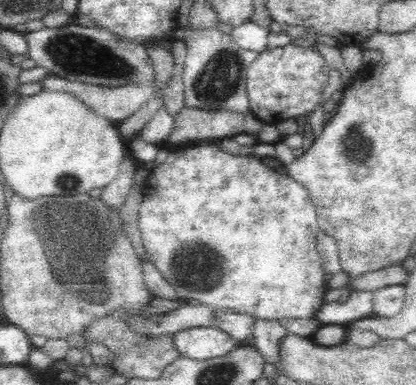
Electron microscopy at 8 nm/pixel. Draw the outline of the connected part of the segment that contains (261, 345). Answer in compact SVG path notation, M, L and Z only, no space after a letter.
M254 319L252 337L254 348L268 363L280 361L280 341L288 335L288 330L278 320Z

